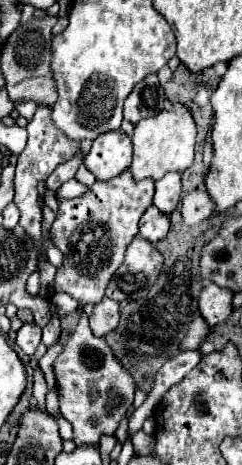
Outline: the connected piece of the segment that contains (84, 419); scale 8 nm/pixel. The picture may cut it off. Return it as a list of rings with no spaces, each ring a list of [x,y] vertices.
[[[80,305],[78,311],[80,321],[76,325],[74,335],[70,337],[70,341],[64,345],[64,351],[54,361],[56,379],[62,387],[60,411],[74,427],[76,445],[98,443],[102,433],[114,435],[120,419],[132,407],[134,389],[136,389],[134,379],[112,355],[106,341],[94,337],[88,315],[82,311],[82,307],[84,305]]]

